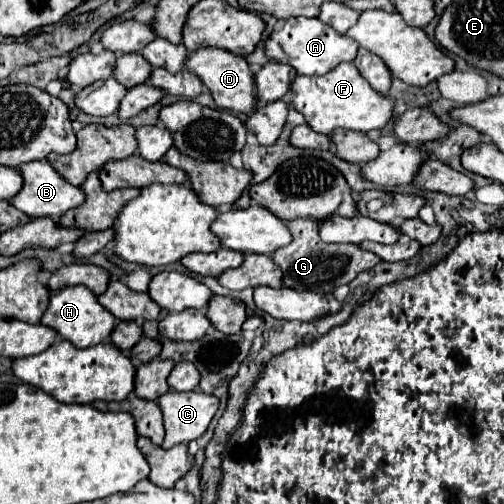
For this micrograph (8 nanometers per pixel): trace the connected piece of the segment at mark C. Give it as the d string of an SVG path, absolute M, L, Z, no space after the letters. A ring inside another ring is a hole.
M199 389L189 393L169 391L159 397L159 407L163 411L167 431L161 447L171 449L179 443L189 443L205 433L219 409L219 399L209 393L201 393Z

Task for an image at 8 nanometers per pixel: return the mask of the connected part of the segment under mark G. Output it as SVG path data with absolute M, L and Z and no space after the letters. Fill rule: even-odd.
M309 219L289 221L293 241L287 247L281 247L273 253L273 261L283 269L283 285L293 289L327 293L331 291L331 287L351 283L361 271L367 271L381 261L375 253L369 253L361 249L359 245L333 245L333 243L321 241L317 227L319 223Z

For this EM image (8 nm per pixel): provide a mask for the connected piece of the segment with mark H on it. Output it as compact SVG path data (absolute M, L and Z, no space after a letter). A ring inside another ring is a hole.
M75 285L75 287L61 289L55 295L51 295L49 307L43 313L41 323L47 327L53 327L63 339L71 341L75 347L85 349L85 347L91 347L109 339L115 327L115 317L103 305L99 305L99 299L95 293L89 293L85 285Z

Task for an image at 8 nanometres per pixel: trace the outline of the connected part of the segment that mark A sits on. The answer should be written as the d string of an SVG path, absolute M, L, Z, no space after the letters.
M297 17L297 23L291 27L287 39L281 43L283 51L283 61L295 67L299 75L321 75L327 73L329 69L337 67L343 61L353 61L359 45L351 37L339 35L335 29L329 29L321 19L307 19L307 17Z

